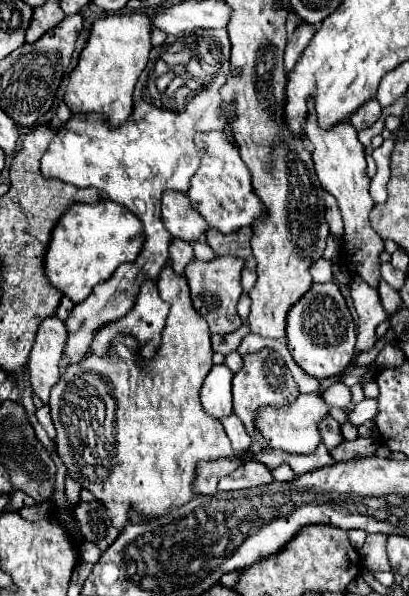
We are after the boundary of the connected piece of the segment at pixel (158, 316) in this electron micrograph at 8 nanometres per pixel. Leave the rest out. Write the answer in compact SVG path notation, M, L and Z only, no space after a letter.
M145 277L143 287L141 287L139 293L137 293L137 299L135 299L133 309L131 309L125 317L113 321L113 323L103 325L103 327L95 333L95 339L93 339L87 355L105 357L105 355L109 355L109 343L111 343L117 335L131 335L131 337L135 337L135 339L139 341L139 345L141 345L139 355L137 355L137 361L143 363L143 365L147 365L147 363L157 355L157 351L159 351L159 347L161 347L161 331L163 331L163 327L165 327L165 317L167 317L167 313L169 313L169 305L159 297L157 283L151 281L149 277Z

